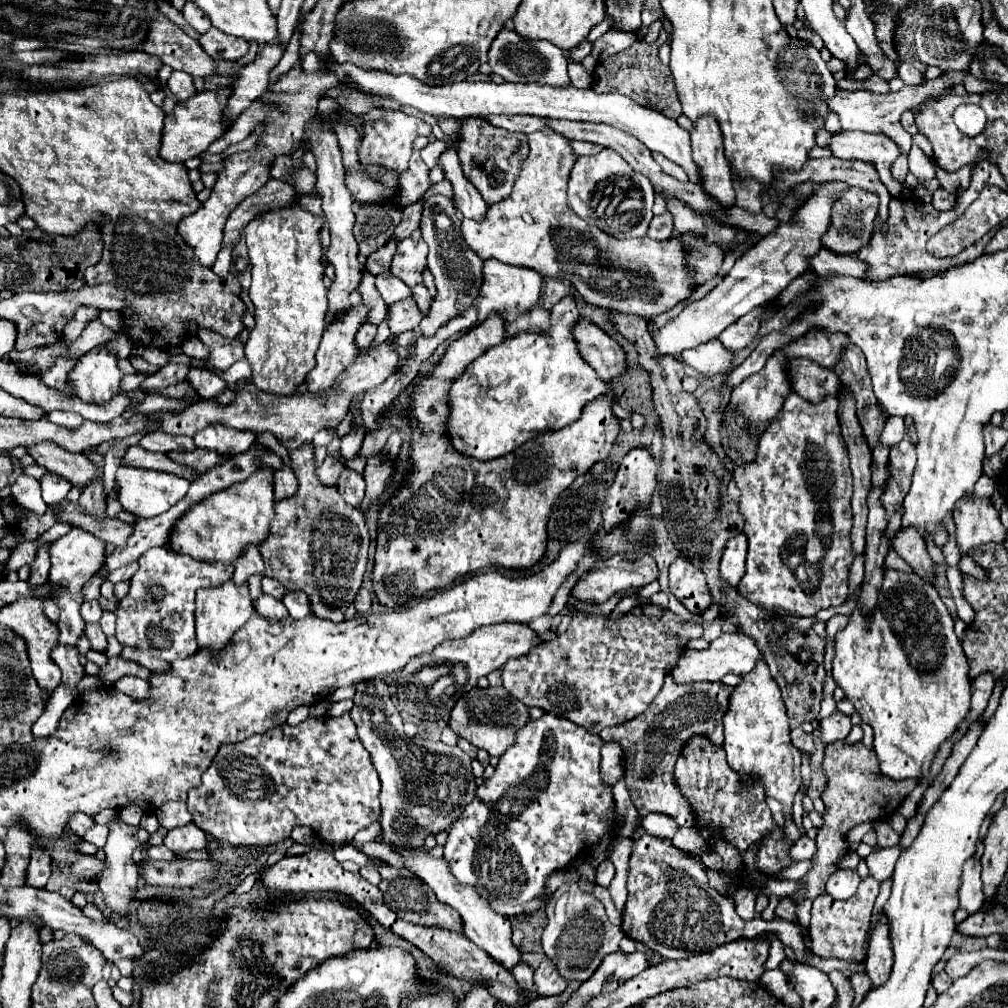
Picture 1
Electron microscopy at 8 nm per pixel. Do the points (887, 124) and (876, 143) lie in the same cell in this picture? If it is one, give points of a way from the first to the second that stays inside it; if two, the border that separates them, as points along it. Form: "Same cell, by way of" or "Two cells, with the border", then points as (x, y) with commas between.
Two cells, with the border (843, 131), (883, 133), (891, 138), (902, 151), (901, 156), (891, 167), (891, 173), (897, 184), (905, 184)

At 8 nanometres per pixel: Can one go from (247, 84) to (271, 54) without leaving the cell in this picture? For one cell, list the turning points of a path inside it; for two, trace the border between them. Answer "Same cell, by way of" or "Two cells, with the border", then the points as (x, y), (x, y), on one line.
Same cell, by way of (260, 66)

